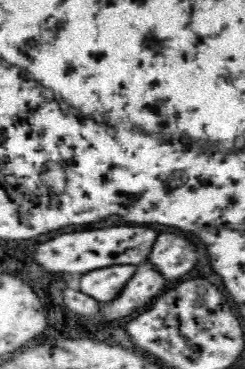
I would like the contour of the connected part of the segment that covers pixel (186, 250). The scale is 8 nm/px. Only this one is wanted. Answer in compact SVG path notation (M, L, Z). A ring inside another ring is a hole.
M159 234L144 262L151 263L163 279L175 280L197 264L197 246L177 234Z

